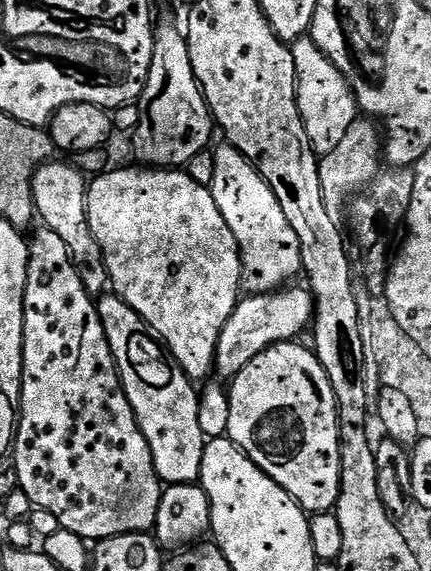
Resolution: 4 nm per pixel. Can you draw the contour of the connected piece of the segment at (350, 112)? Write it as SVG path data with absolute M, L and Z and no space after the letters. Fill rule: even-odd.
M309 37L294 40L290 44L295 62L295 92L299 102L299 112L309 133L309 141L315 154L322 157L333 153L333 149L345 137L345 129L360 118L359 103L351 91L347 79L339 72L337 65L325 57L325 53Z

